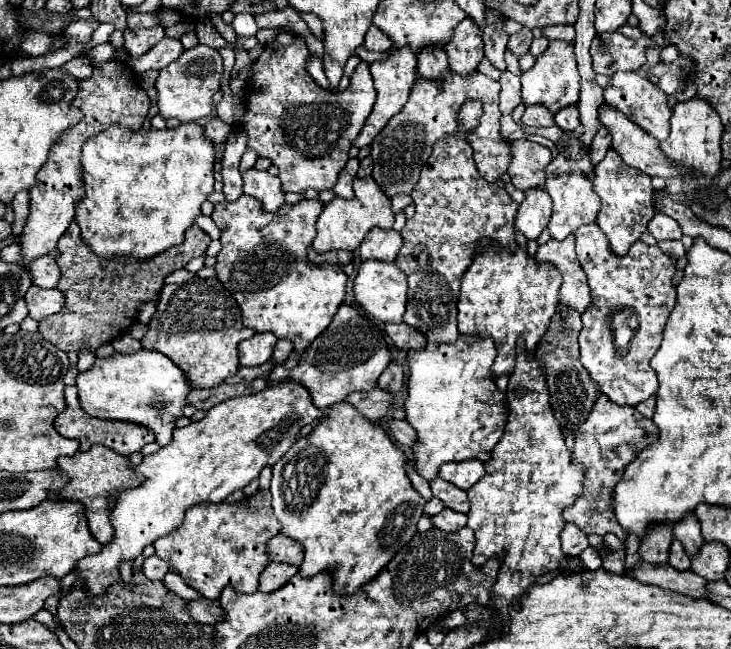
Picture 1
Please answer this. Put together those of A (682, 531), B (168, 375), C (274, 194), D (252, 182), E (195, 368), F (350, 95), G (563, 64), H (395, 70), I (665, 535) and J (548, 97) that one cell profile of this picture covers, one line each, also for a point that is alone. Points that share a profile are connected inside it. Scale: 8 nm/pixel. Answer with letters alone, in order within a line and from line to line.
A
B
C D
E
F
G J
H
I

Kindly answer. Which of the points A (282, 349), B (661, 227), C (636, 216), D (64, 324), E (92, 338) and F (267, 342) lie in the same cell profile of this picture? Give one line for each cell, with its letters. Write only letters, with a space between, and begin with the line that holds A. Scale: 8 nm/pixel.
A
B
C
D E
F

